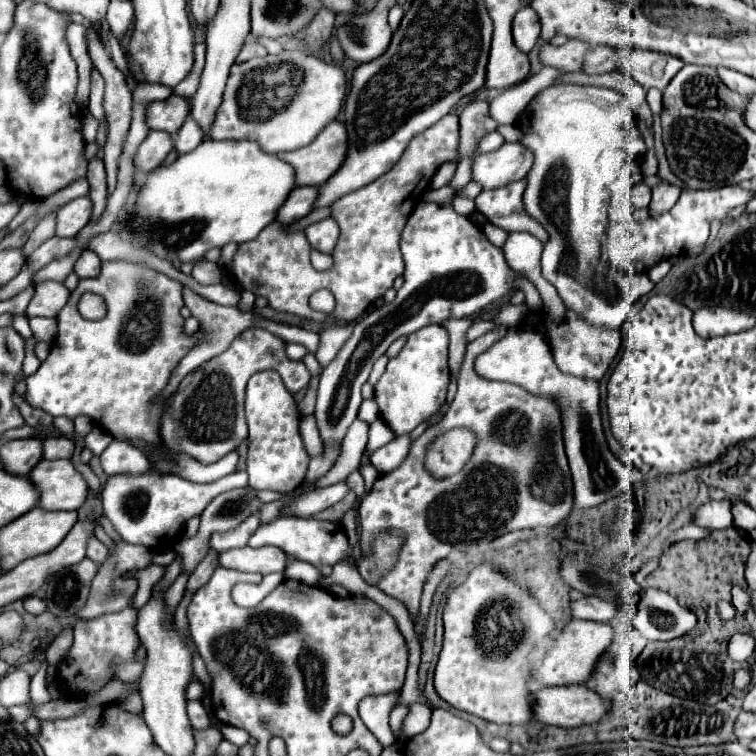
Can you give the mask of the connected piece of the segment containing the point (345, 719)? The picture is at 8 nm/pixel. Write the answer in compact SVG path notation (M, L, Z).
M337 714L333 718L333 730L340 735L346 735L352 729L353 723L350 717L344 714Z

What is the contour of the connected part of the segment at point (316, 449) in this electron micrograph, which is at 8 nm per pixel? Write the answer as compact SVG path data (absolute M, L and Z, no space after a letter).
M309 415L301 419L299 431L301 432L309 456L313 458L313 456L321 454L323 451L323 442L314 415Z

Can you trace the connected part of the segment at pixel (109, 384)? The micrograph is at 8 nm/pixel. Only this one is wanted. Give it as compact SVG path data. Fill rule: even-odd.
M121 260L103 262L97 278L91 282L79 280L79 286L71 292L69 302L61 310L61 320L57 316L57 348L51 348L39 370L25 378L27 402L45 410L53 418L65 416L75 420L77 416L89 416L113 436L143 438L151 444L161 444L159 416L163 402L157 400L157 394L167 386L171 370L201 338L201 332L193 336L183 334L183 318L179 314L183 308L181 290L183 286L177 280L171 280L165 274L149 270L141 264ZM85 292L103 296L107 314L101 320L85 320L77 312L77 302ZM149 300L159 305L159 332L151 346L133 352L121 342L123 327L127 319L133 317L135 307Z

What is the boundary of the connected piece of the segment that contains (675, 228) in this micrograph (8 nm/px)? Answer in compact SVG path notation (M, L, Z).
M737 184L723 186L719 190L683 190L679 202L669 212L657 218L647 218L643 222L633 218L635 206L627 198L611 200L603 254L611 266L617 266L623 272L645 272L653 264L669 256L679 256L687 250L701 248L709 238L709 222L713 218L725 218L727 210L735 206L745 206L749 198L751 194Z

